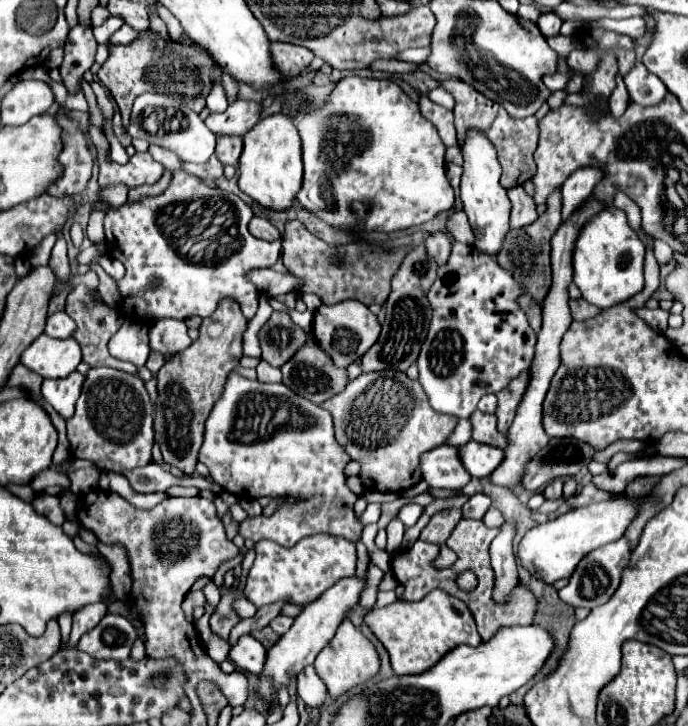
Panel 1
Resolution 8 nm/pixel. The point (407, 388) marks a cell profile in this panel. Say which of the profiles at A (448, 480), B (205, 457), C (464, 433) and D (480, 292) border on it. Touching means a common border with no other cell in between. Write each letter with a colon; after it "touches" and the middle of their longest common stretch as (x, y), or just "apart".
A: touches (425, 452)
B: touches (333, 432)
C: touches (452, 431)
D: touches (430, 403)

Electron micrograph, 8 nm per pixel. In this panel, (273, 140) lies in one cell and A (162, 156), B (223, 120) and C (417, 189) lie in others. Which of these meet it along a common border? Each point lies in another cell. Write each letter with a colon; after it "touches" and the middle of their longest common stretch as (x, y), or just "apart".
A: apart
B: touches (251, 128)
C: touches (301, 157)

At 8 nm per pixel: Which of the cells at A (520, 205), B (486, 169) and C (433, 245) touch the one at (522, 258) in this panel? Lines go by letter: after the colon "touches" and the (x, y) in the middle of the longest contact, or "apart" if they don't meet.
A: touches (527, 226)
B: touches (503, 244)
C: apart

